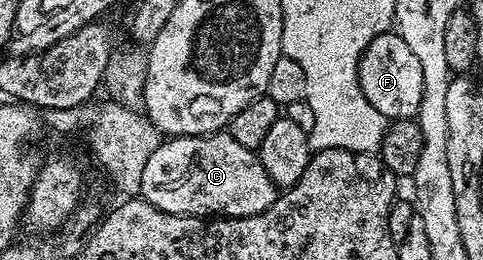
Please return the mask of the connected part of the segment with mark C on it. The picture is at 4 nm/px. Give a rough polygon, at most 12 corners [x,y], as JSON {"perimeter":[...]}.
{"perimeter":[[229,133],[162,141],[140,195],[173,215],[274,204],[255,152]]}

